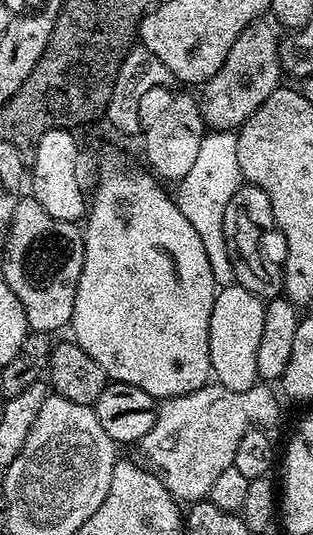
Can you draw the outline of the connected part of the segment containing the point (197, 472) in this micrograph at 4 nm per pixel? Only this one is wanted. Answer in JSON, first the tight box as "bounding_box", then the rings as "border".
{"bounding_box":[139,382,277,502],"border":[[[210,382],[190,396],[173,396],[164,401],[157,409],[155,426],[139,441],[144,463],[161,477],[179,502],[206,499],[219,474],[233,467],[239,438],[251,428],[276,422],[277,400],[269,388],[272,387],[258,386],[232,392],[222,384]]]}

